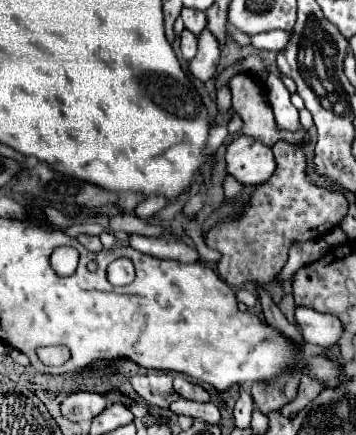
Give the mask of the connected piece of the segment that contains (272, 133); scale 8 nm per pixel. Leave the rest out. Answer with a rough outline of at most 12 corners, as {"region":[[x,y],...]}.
{"region":[[239,73],[227,85],[233,109],[243,119],[243,135],[273,145],[279,139],[273,109],[253,75]]}

